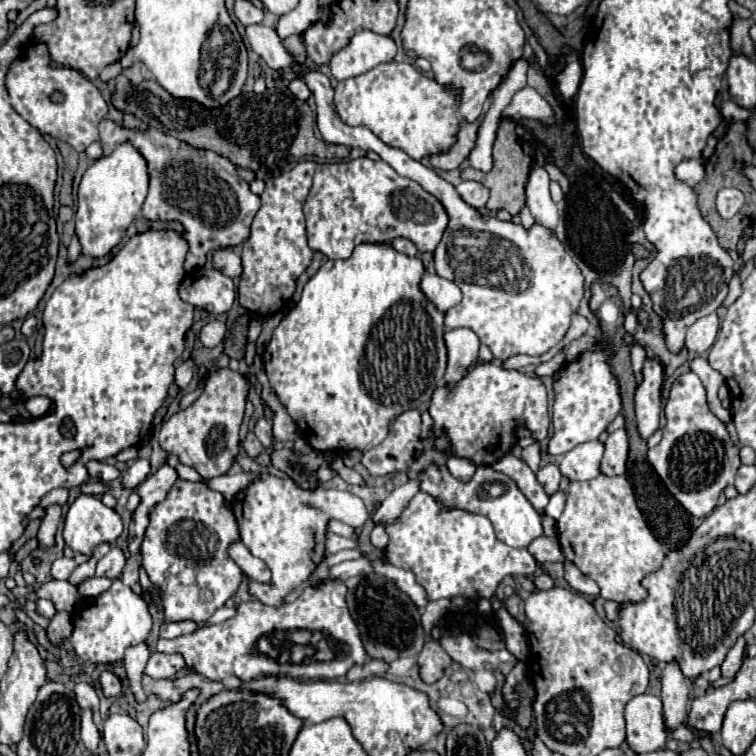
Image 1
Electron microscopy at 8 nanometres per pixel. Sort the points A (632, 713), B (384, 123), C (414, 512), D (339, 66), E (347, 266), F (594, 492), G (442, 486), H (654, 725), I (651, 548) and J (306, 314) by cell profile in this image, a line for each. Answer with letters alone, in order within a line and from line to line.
A H
B
C
D
E J
F I
G

